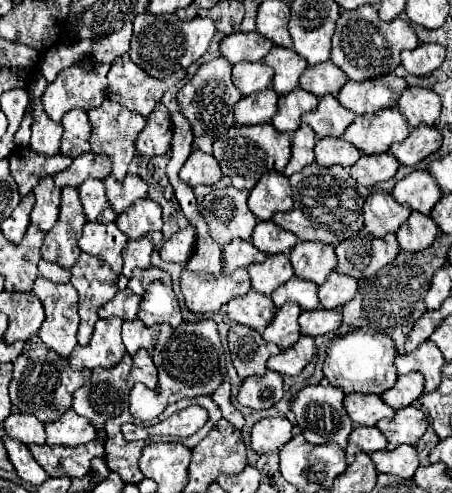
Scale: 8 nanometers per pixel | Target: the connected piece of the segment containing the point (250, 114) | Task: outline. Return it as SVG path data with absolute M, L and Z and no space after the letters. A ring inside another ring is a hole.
M268 88L262 92L252 92L234 104L234 118L240 126L266 124L278 110L278 94Z

